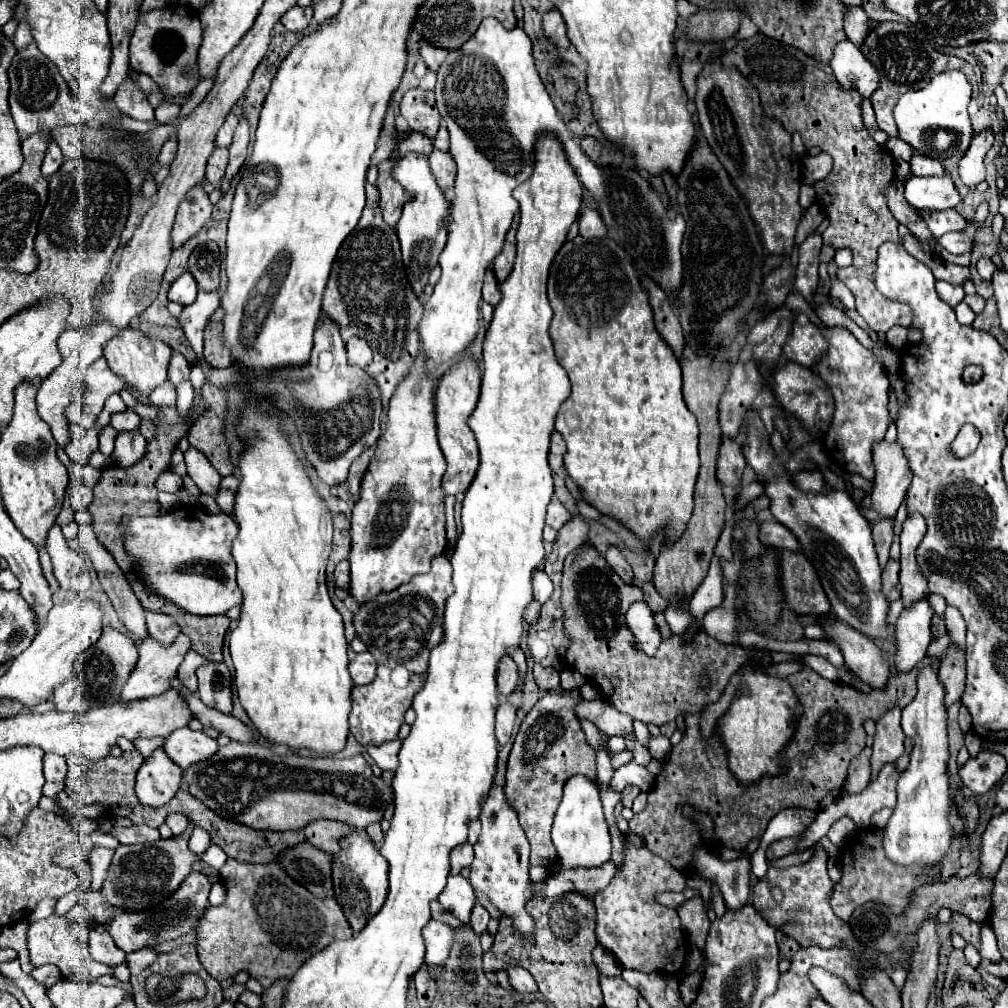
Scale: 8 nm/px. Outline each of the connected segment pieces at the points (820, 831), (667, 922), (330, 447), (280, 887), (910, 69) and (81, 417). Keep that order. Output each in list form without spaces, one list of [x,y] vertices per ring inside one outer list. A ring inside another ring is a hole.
[[[892,762],[892,764],[886,764],[886,766],[878,772],[878,778],[872,780],[862,792],[858,792],[858,794],[842,792],[842,794],[838,796],[838,800],[834,800],[830,806],[826,806],[826,808],[816,816],[816,820],[806,828],[804,840],[798,844],[798,852],[802,852],[802,850],[810,848],[812,844],[816,844],[816,842],[830,830],[830,826],[832,826],[838,818],[842,818],[842,816],[850,816],[850,818],[856,822],[856,826],[862,828],[862,830],[868,828],[868,826],[870,826],[870,816],[872,816],[876,810],[880,810],[880,808],[894,808],[894,804],[896,804],[894,788],[896,788],[896,782],[898,782],[898,776],[900,776],[900,774],[902,774],[902,772],[900,772],[898,766]]]
[[[622,834],[622,838],[624,838],[624,850],[622,850],[624,852],[624,864],[616,866],[614,880],[610,880],[606,890],[602,890],[602,892],[598,892],[598,896],[594,896],[594,904],[596,904],[596,912],[598,912],[598,916],[596,916],[596,938],[606,950],[610,950],[614,954],[614,958],[624,968],[636,968],[636,970],[642,970],[642,972],[666,972],[666,974],[680,972],[688,944],[686,944],[686,938],[680,930],[678,912],[674,908],[660,906],[658,900],[656,900],[656,894],[670,892],[670,890],[682,892],[684,886],[686,886],[686,878],[684,878],[682,872],[672,868],[666,860],[654,856],[646,848],[634,846],[632,842],[628,842],[628,838],[624,834]]]
[[[322,316],[314,332],[312,358],[304,368],[282,370],[280,376],[254,380],[254,392],[276,396],[278,408],[292,416],[306,452],[306,458],[318,470],[318,476],[328,486],[338,486],[348,480],[352,462],[380,436],[382,404],[378,388],[360,368],[348,366],[344,342],[340,340],[334,322]],[[336,434],[336,436],[334,436]]]
[[[226,860],[220,874],[226,888],[226,900],[222,906],[208,906],[196,928],[200,962],[210,972],[210,976],[220,982],[238,974],[240,970],[246,970],[252,978],[260,980],[264,988],[268,988],[274,980],[290,978],[308,958],[334,940],[352,936],[352,928],[334,898],[320,900],[312,896],[306,888],[288,878],[288,874],[278,864],[246,864]]]
[[[880,22],[880,24],[872,26],[868,36],[864,38],[860,50],[874,64],[874,68],[880,74],[880,86],[874,92],[874,96],[870,96],[870,102],[874,106],[878,126],[888,136],[898,136],[898,128],[896,128],[896,122],[894,122],[894,116],[892,116],[892,110],[894,110],[898,98],[902,94],[906,94],[908,90],[924,88],[932,80],[934,74],[950,72],[950,70],[960,70],[960,72],[966,74],[966,78],[970,80],[970,84],[974,88],[972,98],[978,96],[978,84],[976,84],[976,76],[974,76],[972,66],[968,62],[960,60],[960,58],[954,58],[954,56],[948,56],[948,54],[940,54],[932,44],[924,42],[914,32],[914,28],[908,22]]]
[[[106,358],[96,360],[86,374],[86,390],[82,402],[74,402],[70,404],[70,408],[66,408],[66,416],[70,420],[70,434],[74,424],[80,428],[96,428],[96,420],[104,408],[106,398],[118,394],[124,386],[124,380],[114,376],[108,368]]]

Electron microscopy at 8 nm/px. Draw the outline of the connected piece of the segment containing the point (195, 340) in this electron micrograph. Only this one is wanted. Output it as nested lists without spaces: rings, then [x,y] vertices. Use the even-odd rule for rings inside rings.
[[[200,292],[196,302],[186,306],[178,318],[190,346],[198,356],[202,356],[202,330],[218,306],[220,306],[218,292]]]

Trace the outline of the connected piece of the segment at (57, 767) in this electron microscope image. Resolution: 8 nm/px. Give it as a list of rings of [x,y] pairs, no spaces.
[[[46,754],[44,756],[44,794],[54,798],[58,792],[64,790],[64,780],[66,780],[66,760],[58,754]]]

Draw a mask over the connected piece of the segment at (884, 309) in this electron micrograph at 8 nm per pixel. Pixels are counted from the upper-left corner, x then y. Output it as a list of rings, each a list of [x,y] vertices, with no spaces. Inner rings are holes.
[[[874,264],[866,266],[864,270],[856,270],[854,266],[850,266],[844,270],[838,270],[836,278],[840,282],[846,282],[846,286],[852,290],[856,298],[858,314],[864,316],[866,324],[874,332],[886,332],[894,324],[908,326],[912,322],[910,308],[906,304],[890,302],[888,298],[884,298],[870,280],[872,272],[874,272]]]

